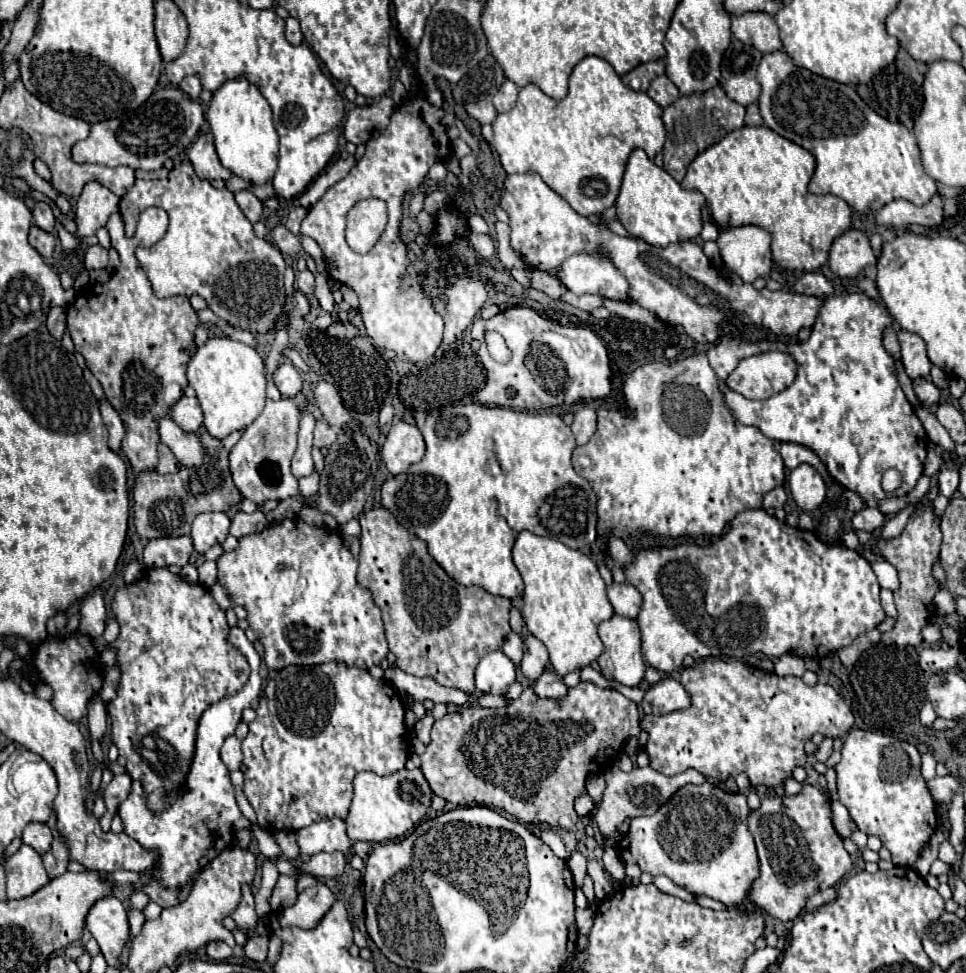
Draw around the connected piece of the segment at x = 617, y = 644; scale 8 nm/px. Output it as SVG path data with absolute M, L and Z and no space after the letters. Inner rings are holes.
M613 614L609 620L601 622L599 626L599 636L601 642L605 646L603 654L597 658L601 674L607 678L613 678L615 682L623 684L623 686L639 686L643 682L643 674L645 674L645 660L641 654L641 632L639 632L639 624L631 618L623 618L619 614Z

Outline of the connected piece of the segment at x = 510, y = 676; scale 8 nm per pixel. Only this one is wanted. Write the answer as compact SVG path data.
M501 650L489 652L479 662L475 672L477 692L503 696L513 682L515 682L515 664Z

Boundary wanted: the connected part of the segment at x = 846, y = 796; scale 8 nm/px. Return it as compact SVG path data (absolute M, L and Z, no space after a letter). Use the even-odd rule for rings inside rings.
M859 728L849 730L847 738L843 740L841 760L835 766L839 802L845 804L845 808L849 810L859 830L863 830L869 836L871 834L879 836L883 846L891 852L891 862L895 866L913 866L919 852L925 848L925 844L929 842L929 836L937 826L935 802L931 802L931 794L927 794L925 778L921 776L919 766L921 766L921 754L913 744L893 736L875 734Z

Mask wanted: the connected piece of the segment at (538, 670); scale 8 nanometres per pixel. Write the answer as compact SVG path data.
M527 636L525 638L525 656L523 656L523 662L521 662L521 672L529 678L529 680L537 680L545 668L549 664L549 652L547 652L547 646L537 640L535 636Z

